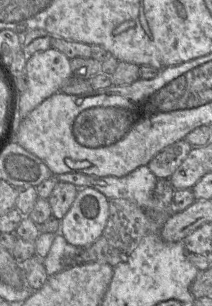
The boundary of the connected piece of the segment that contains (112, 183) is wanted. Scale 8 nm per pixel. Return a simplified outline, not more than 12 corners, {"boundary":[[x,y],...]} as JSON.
{"boundary":[[147,165],[123,177],[55,176],[108,199],[147,205],[158,180]]}

